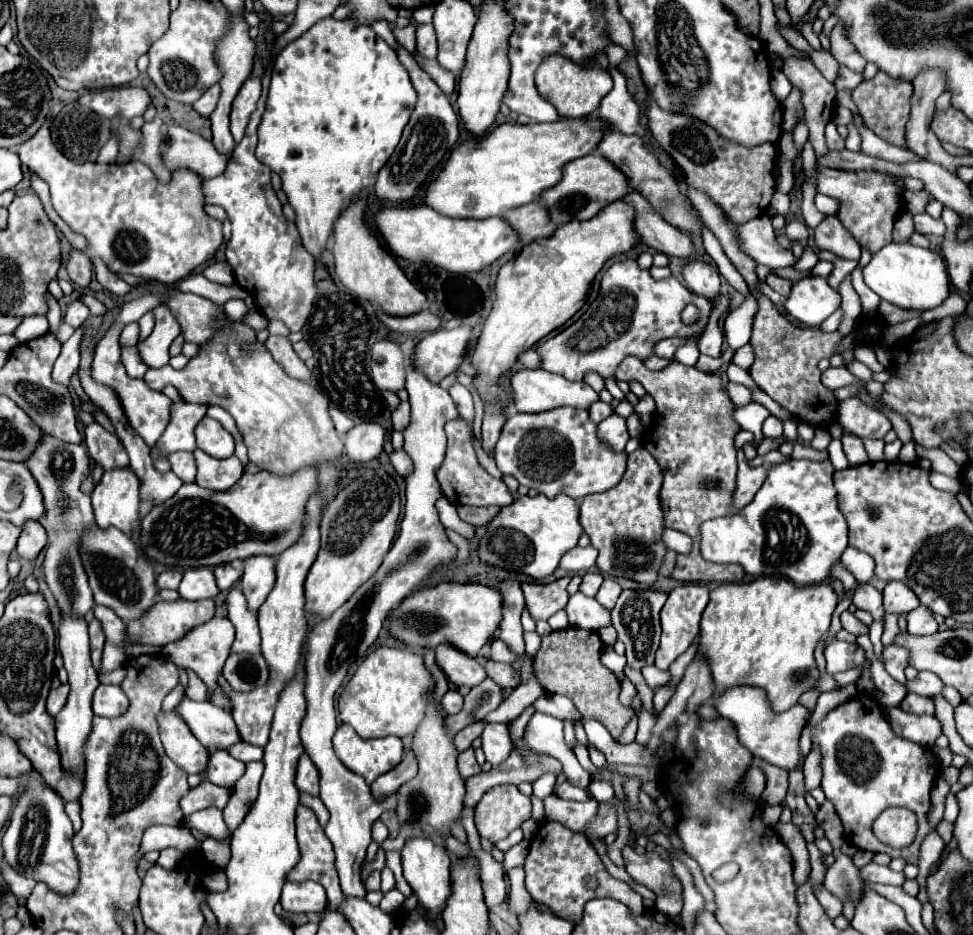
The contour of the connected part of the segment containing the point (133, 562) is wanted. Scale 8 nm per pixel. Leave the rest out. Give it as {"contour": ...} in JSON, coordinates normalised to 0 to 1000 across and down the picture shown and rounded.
{"contour":[[[98,560],[89,563],[81,578],[81,595],[83,603],[87,605],[98,646],[116,650],[126,665],[143,661],[153,648],[159,646],[161,627],[157,616],[157,603],[149,597],[139,578],[124,567],[116,563],[112,563],[112,567],[104,567]]]}

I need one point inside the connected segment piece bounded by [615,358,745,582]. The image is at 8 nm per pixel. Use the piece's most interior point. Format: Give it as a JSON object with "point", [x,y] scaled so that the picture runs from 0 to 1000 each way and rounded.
{"point":[715,486]}

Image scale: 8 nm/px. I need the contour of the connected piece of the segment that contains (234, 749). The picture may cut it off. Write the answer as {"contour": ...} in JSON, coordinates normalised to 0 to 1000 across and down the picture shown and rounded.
{"contour":[[[244,794],[242,798],[237,798],[233,802],[239,811],[248,813],[248,815],[260,815],[260,813],[268,813],[270,811],[270,800],[260,798],[256,794]]]}

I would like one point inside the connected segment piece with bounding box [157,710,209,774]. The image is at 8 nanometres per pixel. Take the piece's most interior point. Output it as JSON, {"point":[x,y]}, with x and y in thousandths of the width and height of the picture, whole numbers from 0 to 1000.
{"point":[189,802]}

